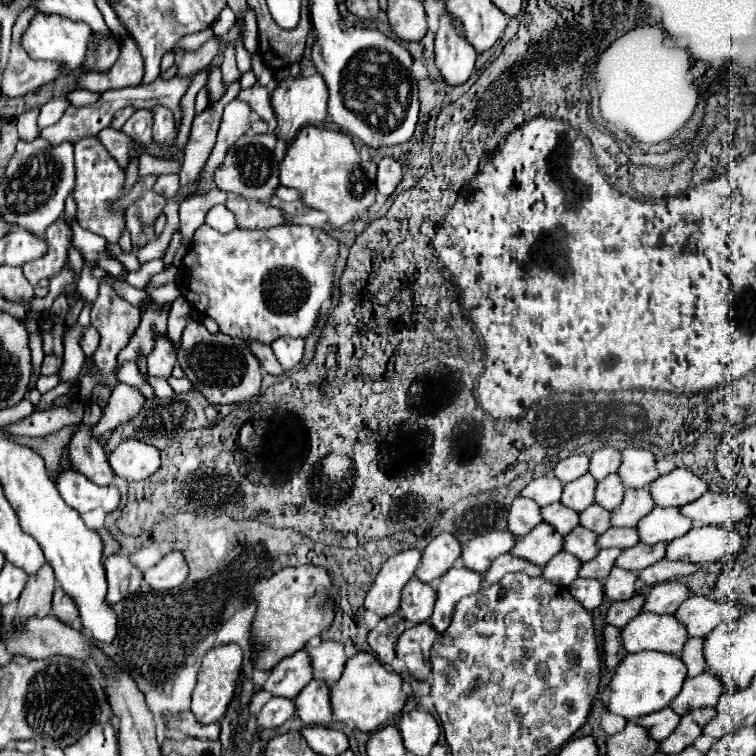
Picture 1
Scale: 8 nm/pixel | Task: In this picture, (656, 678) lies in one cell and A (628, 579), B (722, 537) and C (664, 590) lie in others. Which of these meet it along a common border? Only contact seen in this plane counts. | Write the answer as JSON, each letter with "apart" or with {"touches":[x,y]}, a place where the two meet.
{"A":"apart","B":"apart","C":"apart"}

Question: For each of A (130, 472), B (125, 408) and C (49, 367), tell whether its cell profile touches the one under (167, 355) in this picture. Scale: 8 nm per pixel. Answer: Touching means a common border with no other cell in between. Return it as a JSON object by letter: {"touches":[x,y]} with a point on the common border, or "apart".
{"A":"apart","B":"apart","C":"apart"}

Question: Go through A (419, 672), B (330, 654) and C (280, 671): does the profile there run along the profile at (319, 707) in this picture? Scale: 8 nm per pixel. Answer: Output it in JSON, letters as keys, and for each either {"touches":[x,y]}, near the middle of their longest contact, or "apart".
{"A":"apart","B":{"touches":[322,680]},"C":{"touches":[303,688]}}

